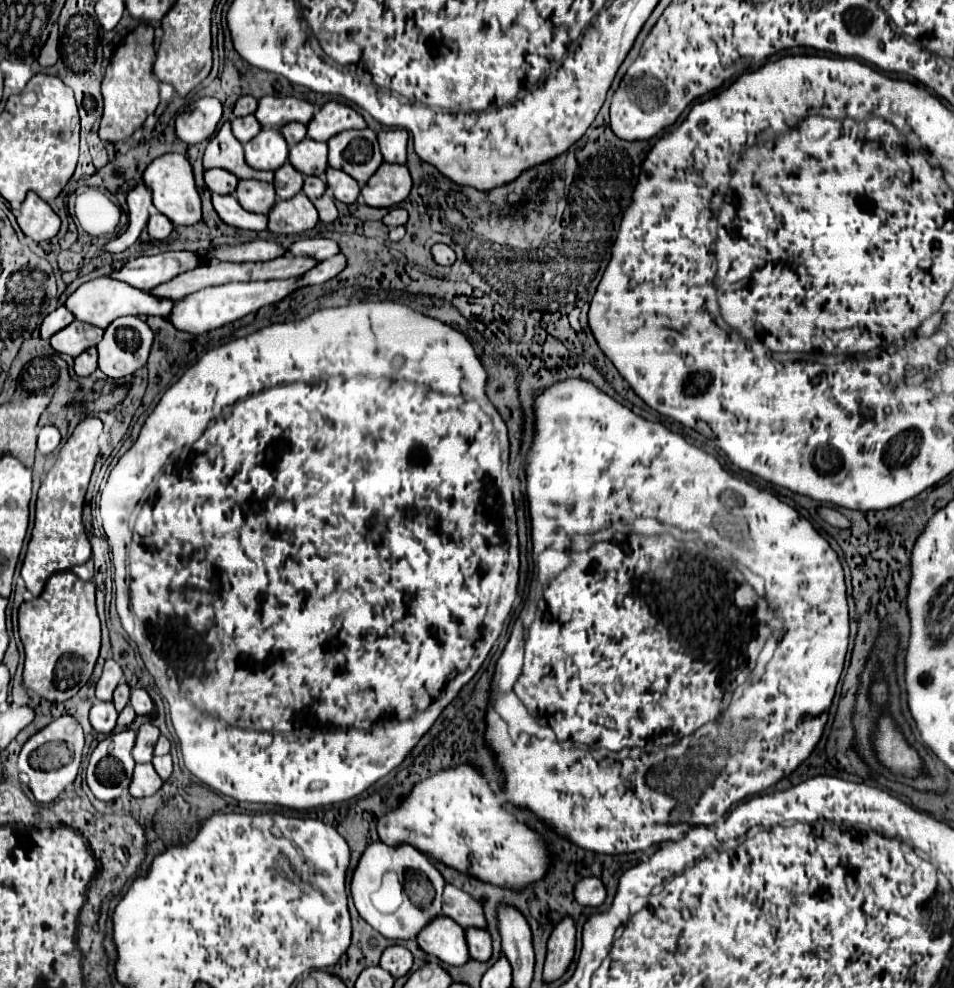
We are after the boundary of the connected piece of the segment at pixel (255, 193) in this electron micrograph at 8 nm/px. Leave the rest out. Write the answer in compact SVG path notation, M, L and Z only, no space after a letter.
M243 179L237 187L237 201L247 211L267 215L269 209L275 205L275 187L271 183Z

